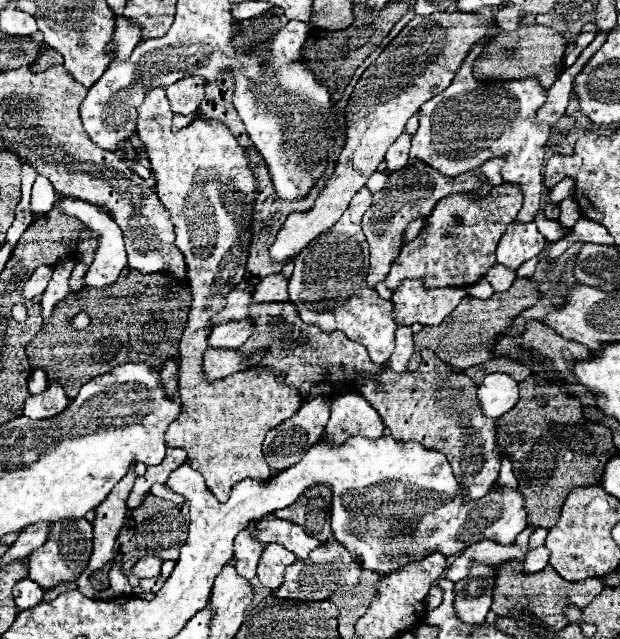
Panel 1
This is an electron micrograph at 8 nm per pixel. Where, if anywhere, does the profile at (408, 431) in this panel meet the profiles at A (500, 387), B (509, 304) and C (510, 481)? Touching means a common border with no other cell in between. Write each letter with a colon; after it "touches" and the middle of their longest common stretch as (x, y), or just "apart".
A: touches (481, 406)
B: touches (438, 357)
C: touches (499, 470)

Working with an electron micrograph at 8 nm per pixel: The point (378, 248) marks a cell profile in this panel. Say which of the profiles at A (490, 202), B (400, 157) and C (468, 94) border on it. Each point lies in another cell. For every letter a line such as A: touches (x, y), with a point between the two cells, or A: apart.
A: touches (445, 197)
B: touches (398, 170)
C: touches (457, 175)

